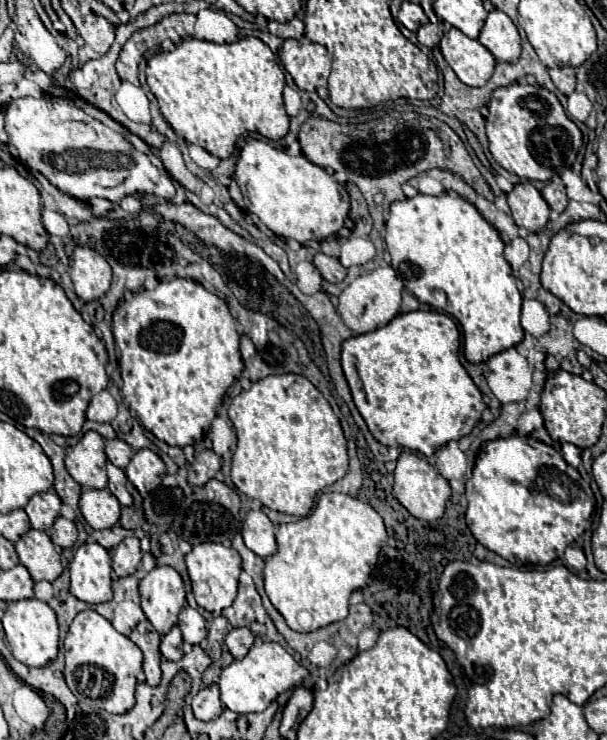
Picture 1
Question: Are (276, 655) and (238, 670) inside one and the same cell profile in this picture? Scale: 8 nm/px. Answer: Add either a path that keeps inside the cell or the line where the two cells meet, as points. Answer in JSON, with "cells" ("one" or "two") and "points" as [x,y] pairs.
{"cells":"one","points":[[248,668]]}

